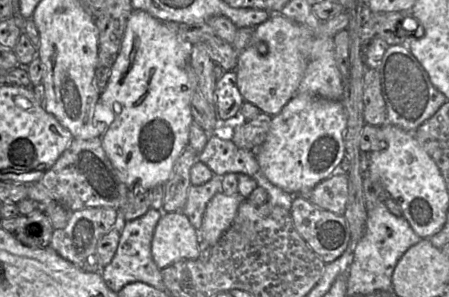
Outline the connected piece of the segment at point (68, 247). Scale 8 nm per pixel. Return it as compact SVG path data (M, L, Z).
M89 207L70 213L65 227L53 231L50 247L64 259L87 272L102 272L97 261L99 240L114 226L119 225L119 210L111 207Z

